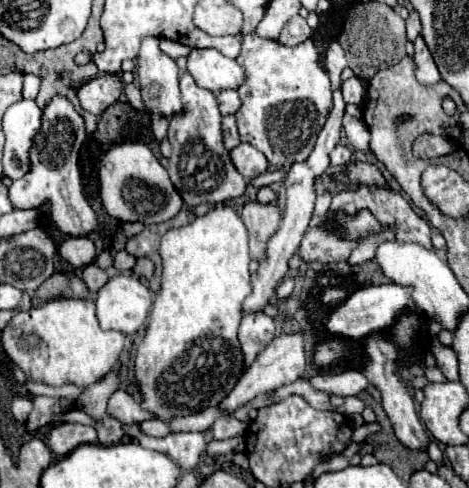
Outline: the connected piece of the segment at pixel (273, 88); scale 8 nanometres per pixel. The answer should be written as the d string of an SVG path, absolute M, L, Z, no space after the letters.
M249 34L237 62L247 72L245 84L237 90L241 96L241 112L237 112L241 142L261 150L277 168L305 160L333 106L331 84L321 68L315 44L305 40L289 48L277 40Z

